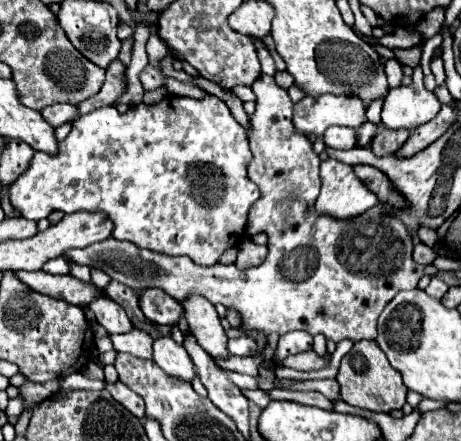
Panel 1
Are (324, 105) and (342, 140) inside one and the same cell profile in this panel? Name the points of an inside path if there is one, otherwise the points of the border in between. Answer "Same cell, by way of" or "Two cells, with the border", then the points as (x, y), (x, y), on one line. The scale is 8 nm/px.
Two cells, with the border (323, 136), (324, 132), (327, 132), (327, 129), (331, 128), (332, 126), (350, 127), (355, 129)

